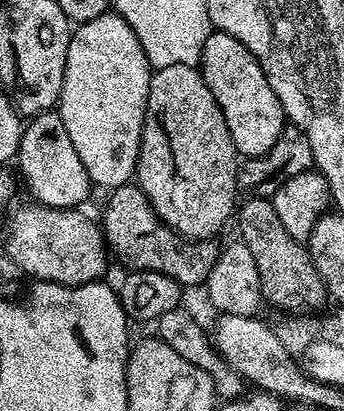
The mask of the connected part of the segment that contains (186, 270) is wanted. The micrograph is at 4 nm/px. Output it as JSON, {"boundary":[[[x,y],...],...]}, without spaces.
{"boundary":[[[138,183],[122,184],[108,196],[111,197],[107,200],[107,209],[103,212],[103,220],[101,219],[103,239],[107,241],[108,249],[114,255],[116,252],[128,264],[128,269],[165,274],[181,286],[202,285],[207,281],[221,251],[214,239],[196,240],[194,243],[179,242],[183,244],[175,248],[177,233],[160,220],[147,195],[139,189]]]}

